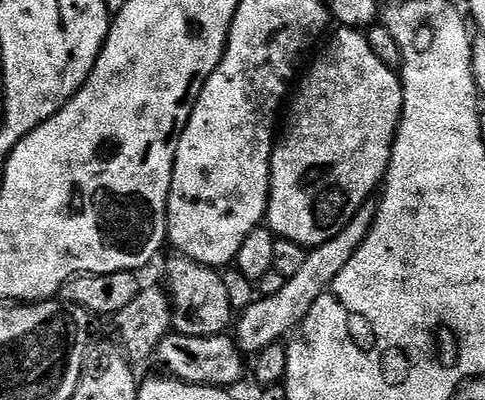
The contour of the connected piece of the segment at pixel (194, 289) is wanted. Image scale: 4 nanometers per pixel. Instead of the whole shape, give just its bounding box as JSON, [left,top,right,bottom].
[164,257,236,338]

